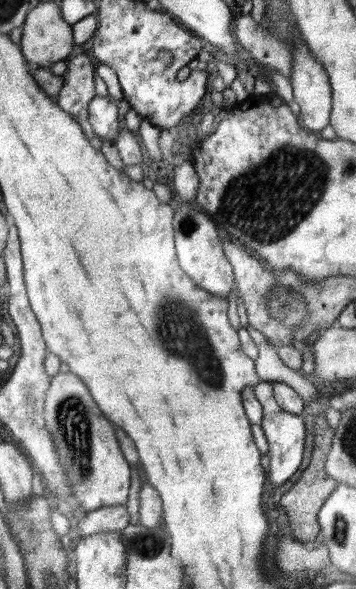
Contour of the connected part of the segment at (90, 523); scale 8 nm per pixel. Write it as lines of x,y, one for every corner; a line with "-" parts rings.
126,504
122,506
102,507
90,511
78,521
80,537
98,534
98,532
119,532
128,527
130,516

